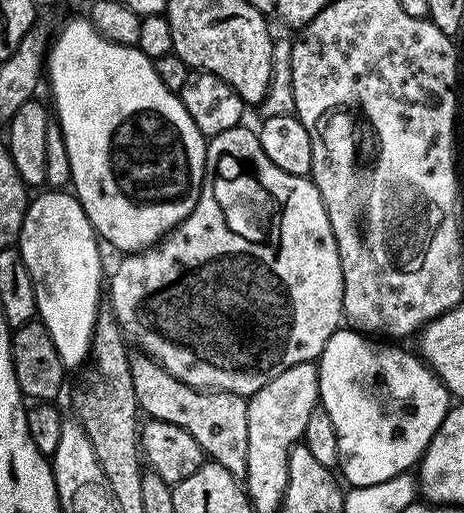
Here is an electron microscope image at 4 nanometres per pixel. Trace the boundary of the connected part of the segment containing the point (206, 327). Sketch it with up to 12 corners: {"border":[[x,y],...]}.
{"border":[[247,125],[110,272],[185,385],[250,397],[315,363],[343,274],[310,177]]}

